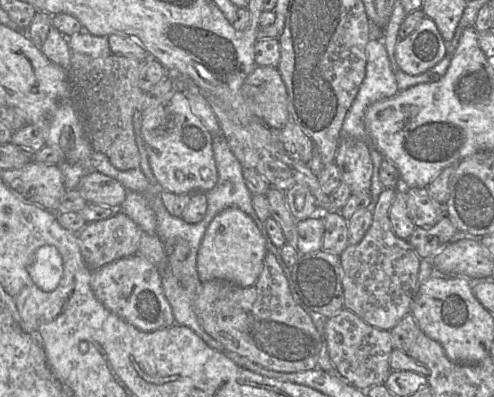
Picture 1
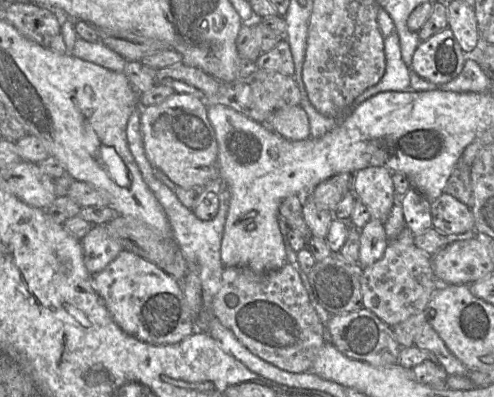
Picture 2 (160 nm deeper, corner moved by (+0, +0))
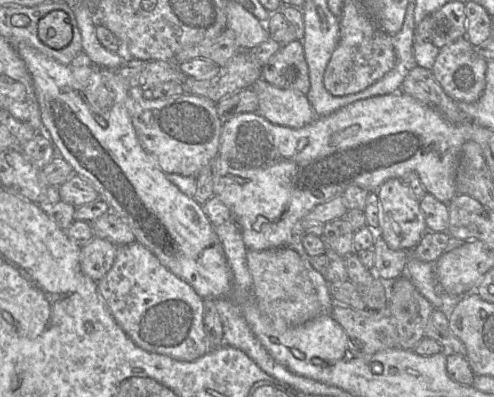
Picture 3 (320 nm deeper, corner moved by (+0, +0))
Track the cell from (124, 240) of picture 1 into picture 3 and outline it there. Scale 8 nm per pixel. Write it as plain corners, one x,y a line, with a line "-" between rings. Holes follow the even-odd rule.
94,237
87,245
81,247
80,265
82,272
98,282
111,269
118,246
109,240

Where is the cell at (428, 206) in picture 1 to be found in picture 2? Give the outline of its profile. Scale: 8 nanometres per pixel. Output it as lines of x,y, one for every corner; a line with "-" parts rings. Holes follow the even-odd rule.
445,192
431,201
431,215
432,227
445,235
475,231
470,208

